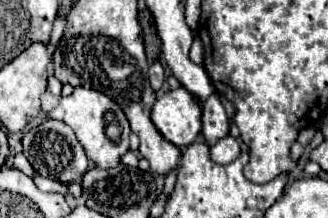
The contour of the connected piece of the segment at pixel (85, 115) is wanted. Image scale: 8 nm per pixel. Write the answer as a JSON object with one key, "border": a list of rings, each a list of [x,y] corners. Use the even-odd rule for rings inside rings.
{"border":[[[76,87],[72,95],[62,97],[58,101],[58,105],[46,113],[46,119],[58,119],[62,123],[66,123],[68,127],[72,127],[72,131],[76,133],[78,141],[82,143],[86,157],[98,167],[98,169],[114,169],[118,165],[122,165],[122,157],[130,151],[130,125],[128,119],[124,115],[124,111],[104,93],[94,91],[94,89],[84,89],[84,87]],[[90,103],[90,105],[86,105]],[[110,123],[118,123],[120,127],[120,139],[112,141],[106,135],[106,127]]]}

